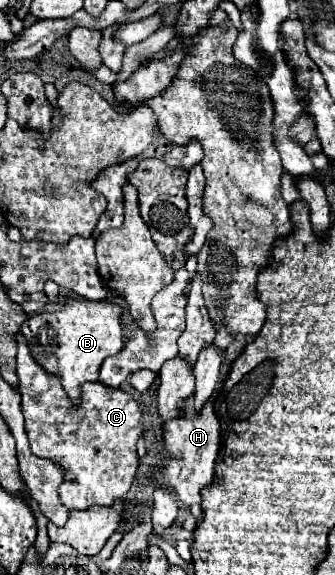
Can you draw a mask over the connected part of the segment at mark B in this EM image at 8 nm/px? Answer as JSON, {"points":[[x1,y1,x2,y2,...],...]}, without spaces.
{"points":[[68,299,66,305,58,303,48,313,26,319,20,331,34,361,46,373,58,377,66,395,74,401,74,405,78,405,82,385,88,381,98,381,102,361,110,355,116,355,124,345,120,315,122,309,118,305,110,305,108,301]]}

